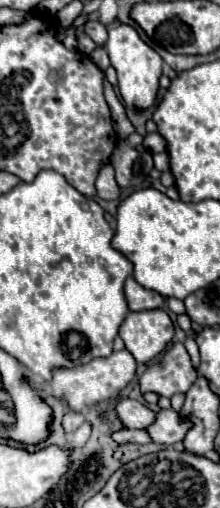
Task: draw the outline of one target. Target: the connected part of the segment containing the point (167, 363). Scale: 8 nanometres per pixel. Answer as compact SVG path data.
M174 344L158 364L140 376L140 390L142 394L154 392L172 398L174 394L186 394L196 378L198 374L184 344Z

